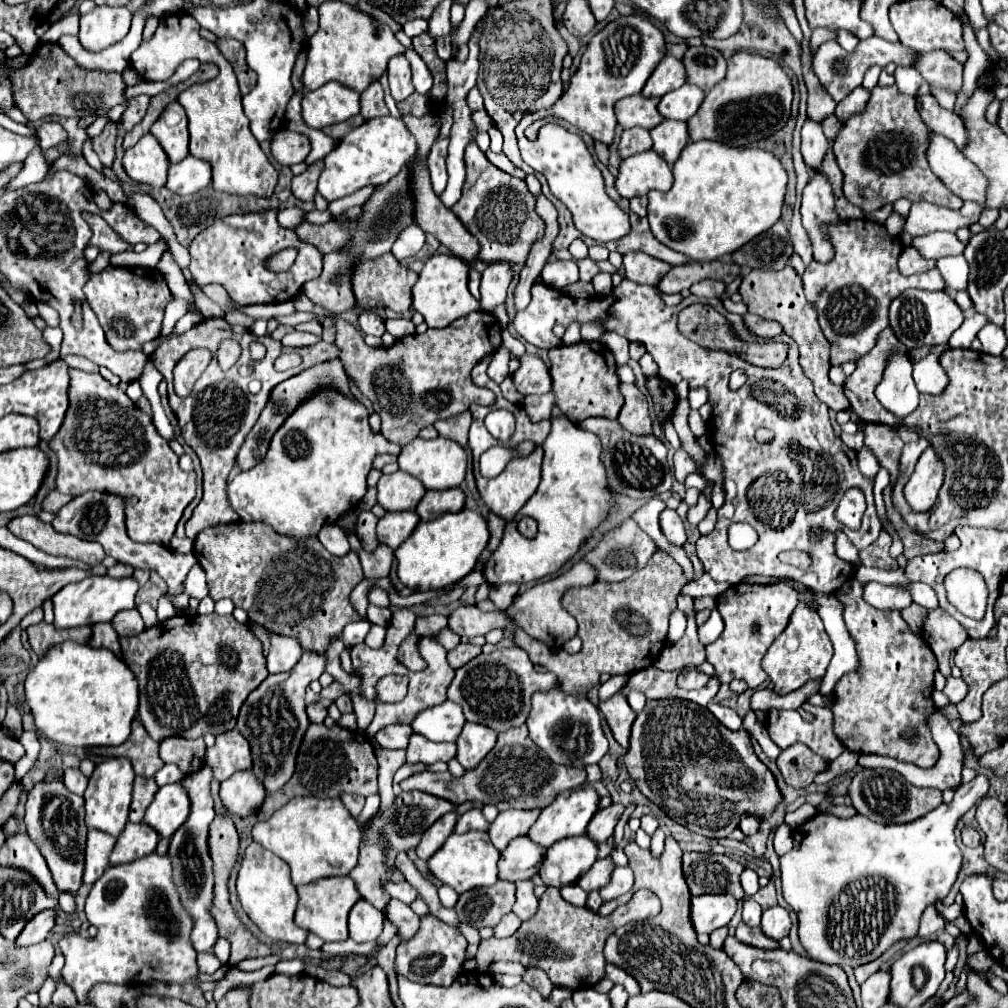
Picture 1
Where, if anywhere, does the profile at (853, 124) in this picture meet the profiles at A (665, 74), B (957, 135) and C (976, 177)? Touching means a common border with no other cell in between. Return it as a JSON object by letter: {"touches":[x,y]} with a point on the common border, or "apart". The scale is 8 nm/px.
{"A":"apart","B":{"touches":[920,117]},"C":{"touches":[935,174]}}

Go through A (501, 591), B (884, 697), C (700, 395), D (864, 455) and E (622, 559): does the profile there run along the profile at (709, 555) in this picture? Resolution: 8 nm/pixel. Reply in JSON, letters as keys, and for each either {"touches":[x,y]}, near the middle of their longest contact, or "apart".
{"A":"apart","B":{"touches":[844,584]},"C":{"touches":[704,388]},"D":{"touches":[859,468]},"E":"apart"}

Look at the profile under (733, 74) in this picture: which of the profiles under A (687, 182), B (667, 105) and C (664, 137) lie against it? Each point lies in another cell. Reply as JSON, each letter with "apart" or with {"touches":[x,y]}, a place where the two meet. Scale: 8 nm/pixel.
{"A":{"touches":[718,142]},"B":{"touches":[699,107]},"C":{"touches":[686,131]}}

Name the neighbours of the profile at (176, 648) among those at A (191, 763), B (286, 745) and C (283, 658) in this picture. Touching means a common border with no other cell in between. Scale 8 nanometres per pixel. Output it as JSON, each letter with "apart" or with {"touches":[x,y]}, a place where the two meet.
{"A":{"touches":[181,737]},"B":{"touches":[245,700]},"C":{"touches":[266,666]}}

